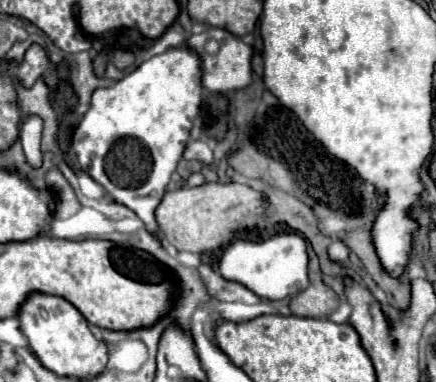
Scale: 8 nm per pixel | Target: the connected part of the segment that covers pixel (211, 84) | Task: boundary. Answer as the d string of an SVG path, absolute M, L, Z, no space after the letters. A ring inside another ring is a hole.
M209 28L201 34L191 36L185 46L195 50L201 58L201 68L203 68L203 86L211 92L231 92L231 90L241 90L251 84L251 58L253 58L253 48L245 42L241 42L237 36L223 28ZM207 40L217 40L219 42L219 52L217 54L207 54L205 52L205 42Z

